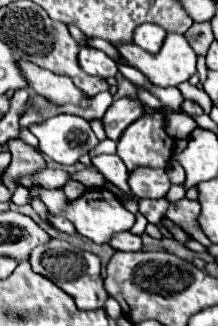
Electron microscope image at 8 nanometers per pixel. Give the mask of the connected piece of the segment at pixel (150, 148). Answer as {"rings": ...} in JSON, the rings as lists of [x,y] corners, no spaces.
{"rings":[[[163,113],[143,115],[127,127],[117,143],[117,155],[127,165],[127,171],[139,167],[165,169],[175,149],[175,139],[171,139],[163,129]]]}

